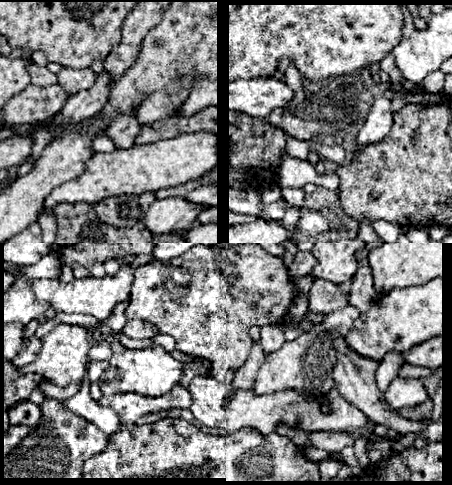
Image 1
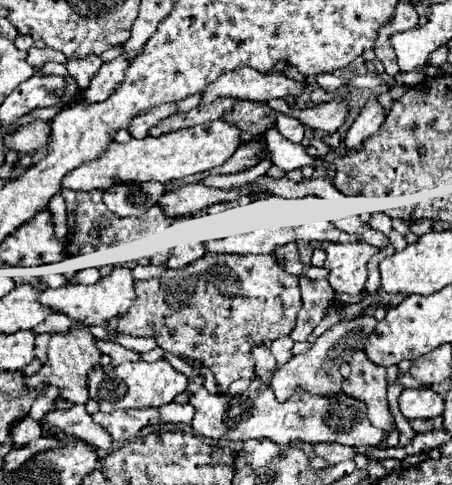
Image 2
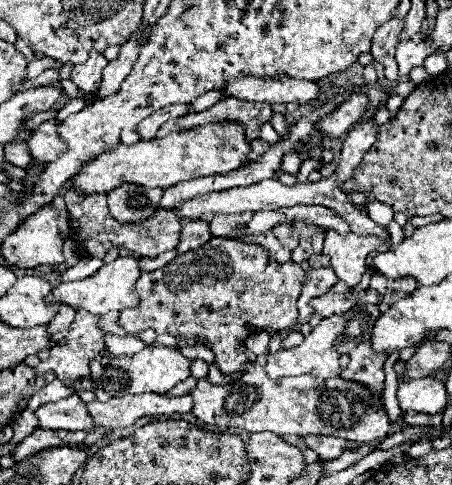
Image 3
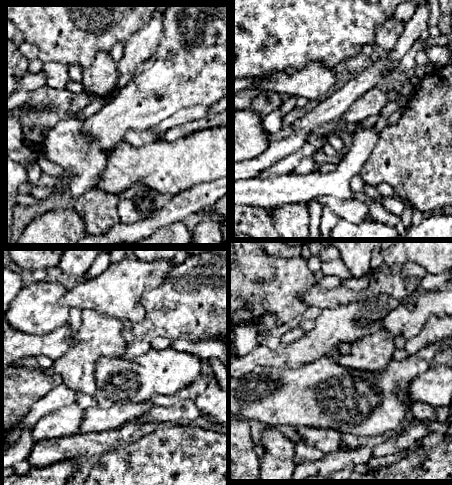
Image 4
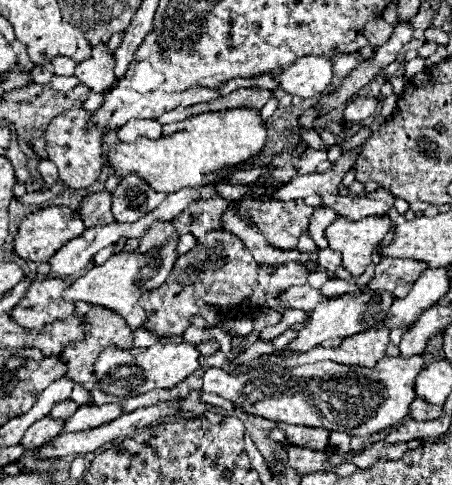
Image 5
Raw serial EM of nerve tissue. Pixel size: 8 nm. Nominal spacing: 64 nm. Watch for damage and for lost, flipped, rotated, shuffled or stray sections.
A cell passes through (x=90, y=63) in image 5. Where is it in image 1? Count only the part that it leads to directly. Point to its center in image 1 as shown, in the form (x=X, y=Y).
(x=73, y=81)

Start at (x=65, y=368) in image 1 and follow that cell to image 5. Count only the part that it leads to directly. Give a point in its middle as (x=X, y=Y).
(x=105, y=329)

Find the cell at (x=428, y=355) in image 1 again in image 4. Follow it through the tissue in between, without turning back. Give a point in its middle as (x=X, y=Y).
(x=366, y=404)

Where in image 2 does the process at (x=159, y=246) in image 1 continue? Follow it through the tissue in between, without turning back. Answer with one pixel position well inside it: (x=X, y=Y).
(x=187, y=249)

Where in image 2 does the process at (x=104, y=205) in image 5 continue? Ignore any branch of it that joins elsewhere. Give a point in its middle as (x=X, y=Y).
(x=92, y=229)

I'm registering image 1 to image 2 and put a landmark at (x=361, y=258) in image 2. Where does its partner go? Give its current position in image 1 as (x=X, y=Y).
(x=350, y=246)

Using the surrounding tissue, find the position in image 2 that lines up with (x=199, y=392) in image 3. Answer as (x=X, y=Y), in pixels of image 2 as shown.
(x=200, y=401)

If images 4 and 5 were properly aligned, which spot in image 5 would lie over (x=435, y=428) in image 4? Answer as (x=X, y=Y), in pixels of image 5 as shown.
(x=430, y=429)

